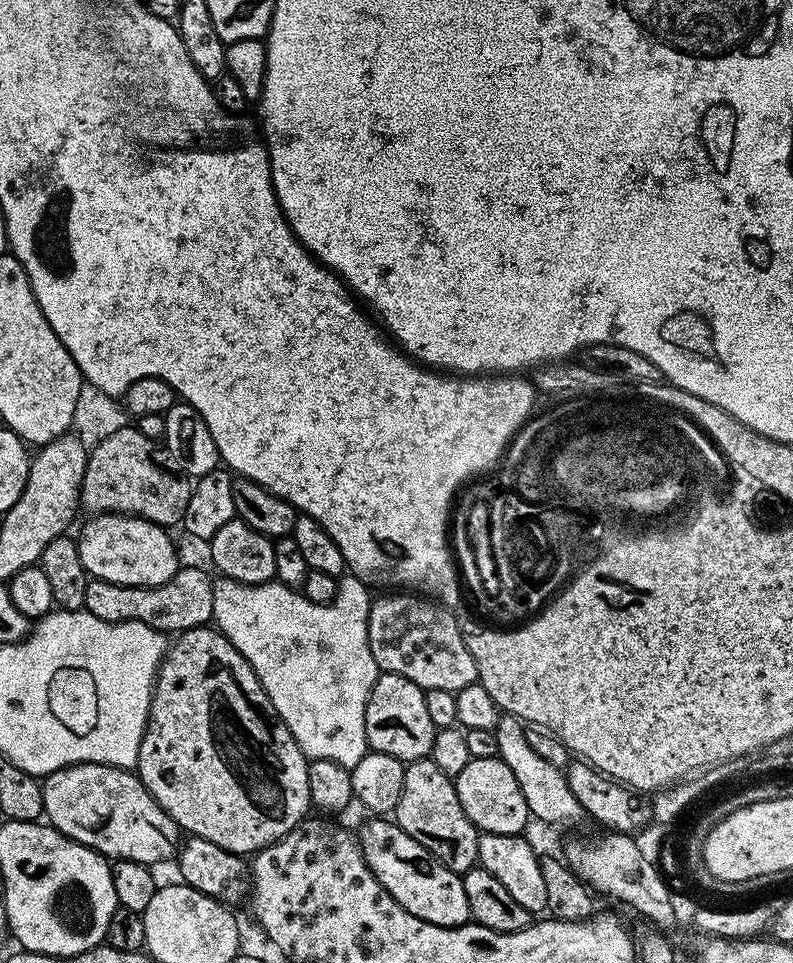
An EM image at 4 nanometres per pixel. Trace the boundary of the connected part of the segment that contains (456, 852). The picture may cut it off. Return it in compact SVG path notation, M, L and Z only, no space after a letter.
M430 758L413 760L405 767L402 778L402 794L396 803L394 823L414 842L426 846L442 866L461 874L478 864L478 842L481 833L466 818L462 802L458 802L458 790L453 777L442 774Z

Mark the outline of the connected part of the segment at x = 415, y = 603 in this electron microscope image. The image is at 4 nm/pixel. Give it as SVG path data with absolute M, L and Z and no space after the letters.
M420 594L380 595L384 596L377 595L370 606L366 645L366 651L372 655L371 663L380 672L402 674L402 678L410 678L410 682L414 682L419 688L425 690L450 690L458 693L466 686L477 683L474 654L466 650L461 621L449 608Z

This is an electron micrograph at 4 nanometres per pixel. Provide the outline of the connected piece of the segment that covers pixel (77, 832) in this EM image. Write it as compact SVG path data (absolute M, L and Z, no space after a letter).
M72 764L57 772L51 772L43 777L42 798L44 799L44 816L47 823L56 828L64 836L76 840L99 852L105 858L113 861L129 860L149 866L157 866L163 860L177 855L178 845L182 840L182 830L158 806L158 802L146 790L135 771L127 768L115 768L105 764Z

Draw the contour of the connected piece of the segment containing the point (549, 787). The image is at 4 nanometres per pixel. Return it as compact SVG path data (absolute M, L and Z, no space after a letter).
M504 714L496 721L494 733L498 742L498 759L510 766L514 778L518 781L518 790L522 790L522 798L526 798L531 819L553 824L556 828L568 828L571 824L585 823L582 802L578 802L578 798L574 798L574 793L570 791L567 775L561 769L550 766L546 758L541 758L530 747L530 742L526 742L524 729L525 725L516 717Z

